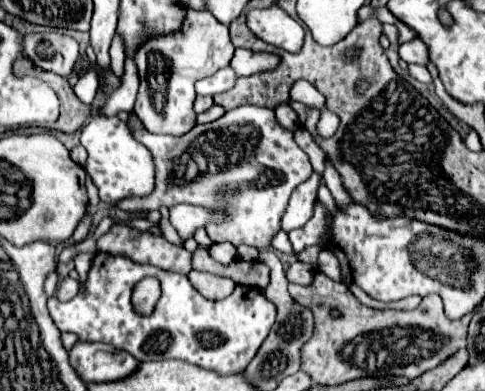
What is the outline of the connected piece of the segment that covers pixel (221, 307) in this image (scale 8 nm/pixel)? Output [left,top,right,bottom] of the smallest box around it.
[48,253,276,375]

